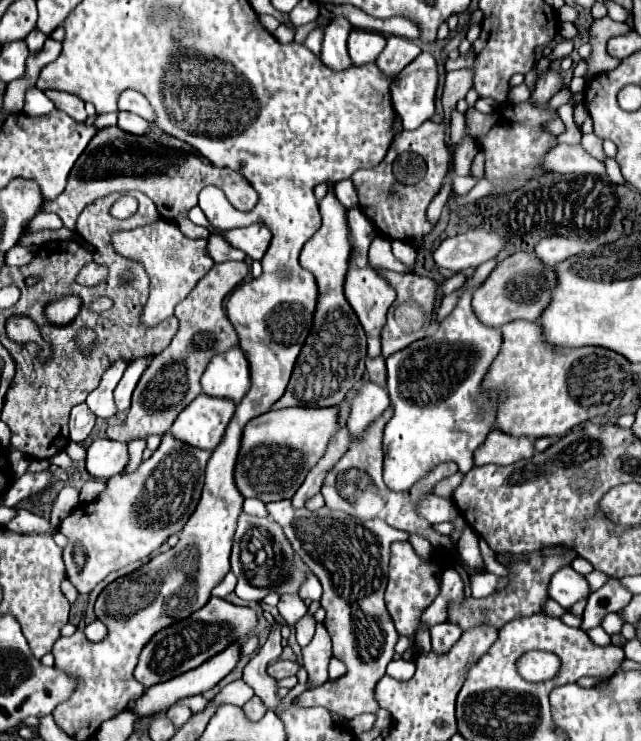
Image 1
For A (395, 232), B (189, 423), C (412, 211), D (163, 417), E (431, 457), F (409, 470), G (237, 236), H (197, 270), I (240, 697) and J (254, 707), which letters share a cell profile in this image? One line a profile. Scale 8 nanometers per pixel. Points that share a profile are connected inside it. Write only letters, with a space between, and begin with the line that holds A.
A C
B
D
E F
G
H
I
J

